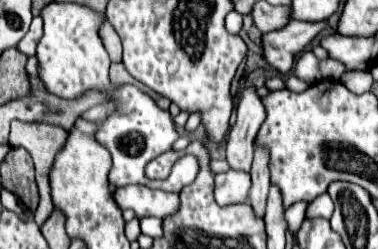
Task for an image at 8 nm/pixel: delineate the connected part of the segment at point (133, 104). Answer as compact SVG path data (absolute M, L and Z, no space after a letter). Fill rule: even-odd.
M122 85L118 91L114 89L112 101L118 101L118 111L108 117L96 133L96 139L104 143L114 161L110 169L110 183L116 189L126 185L153 185L156 189L179 193L181 188L175 187L175 183L158 183L166 180L144 181L144 167L154 157L154 153L164 153L166 149L172 149L174 141L180 137L170 113L162 111L146 93L142 93L134 85Z

